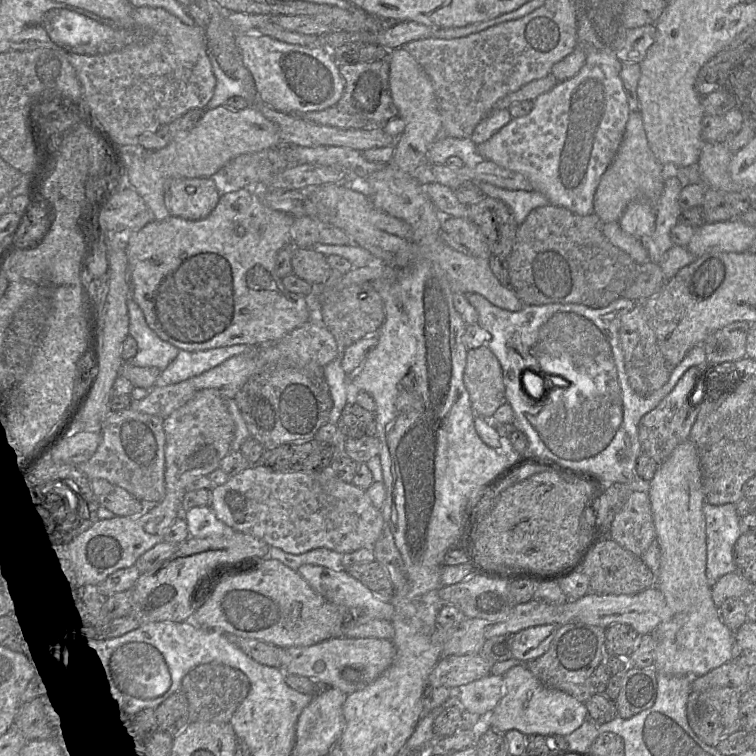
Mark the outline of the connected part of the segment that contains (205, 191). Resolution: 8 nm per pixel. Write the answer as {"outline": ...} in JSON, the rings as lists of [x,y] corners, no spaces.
{"outline":[[[212,177],[177,178],[168,181],[165,201],[171,216],[201,220],[215,209],[220,197]]]}

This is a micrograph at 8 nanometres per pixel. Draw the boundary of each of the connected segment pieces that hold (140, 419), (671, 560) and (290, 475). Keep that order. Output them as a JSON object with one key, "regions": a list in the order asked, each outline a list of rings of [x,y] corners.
{"regions":[[[[131,408],[110,411],[101,427],[101,442],[93,456],[78,469],[90,480],[100,478],[117,485],[136,499],[160,502],[165,497],[165,417]]],[[[690,439],[677,446],[670,457],[658,466],[650,480],[648,495],[661,549],[655,585],[664,594],[667,606],[667,617],[651,633],[656,652],[655,669],[668,675],[700,677],[731,661],[735,631],[723,623],[720,610],[712,599],[712,583],[706,575],[707,535],[703,512],[705,495],[697,449]]],[[[249,465],[212,489],[210,508],[219,520],[235,531],[250,534],[286,553],[303,554],[313,549],[327,548],[346,554],[362,548],[374,549],[386,525],[381,509],[373,506],[365,490],[319,472],[275,472],[262,465]]]]}

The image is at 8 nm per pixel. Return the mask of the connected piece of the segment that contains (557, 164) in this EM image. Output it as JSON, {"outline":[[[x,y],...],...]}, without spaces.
{"outline":[[[587,49],[586,61],[576,75],[539,95],[527,115],[512,118],[487,141],[476,145],[477,151],[485,160],[524,175],[533,191],[543,194],[550,205],[564,207],[582,216],[593,214],[595,191],[620,147],[630,115],[620,78],[622,65],[613,51]]]}

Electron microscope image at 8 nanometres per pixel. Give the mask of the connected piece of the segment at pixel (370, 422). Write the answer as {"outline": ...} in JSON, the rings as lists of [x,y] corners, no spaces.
{"outline":[[[346,403],[336,425],[346,438],[377,436],[375,415],[357,403]]]}

